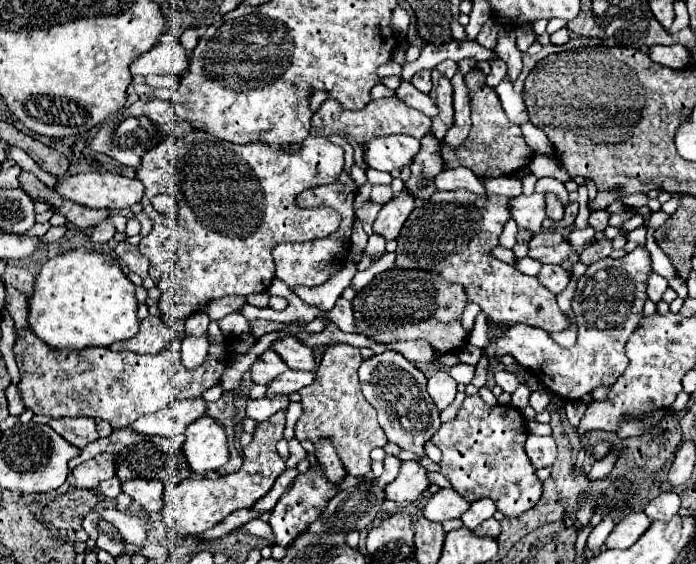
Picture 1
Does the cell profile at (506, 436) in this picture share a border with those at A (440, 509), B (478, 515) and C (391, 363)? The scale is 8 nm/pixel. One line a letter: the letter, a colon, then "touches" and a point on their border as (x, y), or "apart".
A: touches (460, 494)
B: touches (489, 498)
C: touches (436, 432)

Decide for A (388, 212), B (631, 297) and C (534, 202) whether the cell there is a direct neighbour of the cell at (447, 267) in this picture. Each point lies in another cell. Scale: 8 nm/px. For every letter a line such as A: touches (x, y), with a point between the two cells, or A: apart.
A: touches (406, 220)
B: touches (526, 324)
C: touches (508, 208)

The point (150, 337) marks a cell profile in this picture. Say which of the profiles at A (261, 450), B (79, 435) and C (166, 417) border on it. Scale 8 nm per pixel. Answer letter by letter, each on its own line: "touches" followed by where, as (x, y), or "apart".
A: apart
B: apart
C: apart

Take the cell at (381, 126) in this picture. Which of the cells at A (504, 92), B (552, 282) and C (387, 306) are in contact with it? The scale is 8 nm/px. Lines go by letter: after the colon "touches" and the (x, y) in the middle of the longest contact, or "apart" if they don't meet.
A: apart
B: apart
C: apart

